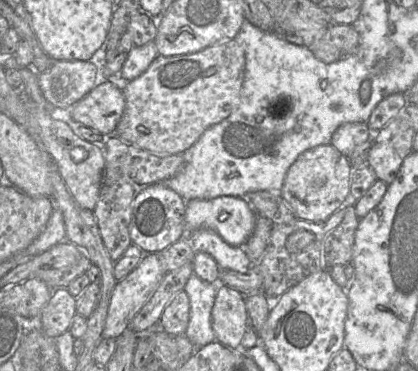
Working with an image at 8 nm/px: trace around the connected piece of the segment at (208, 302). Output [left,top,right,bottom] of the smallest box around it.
[183,273,218,349]

